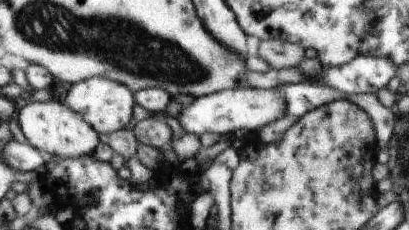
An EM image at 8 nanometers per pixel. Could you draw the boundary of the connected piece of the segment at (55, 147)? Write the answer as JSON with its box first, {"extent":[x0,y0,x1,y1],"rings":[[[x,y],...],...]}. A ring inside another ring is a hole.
{"extent":[18,99,104,158],"rings":[[[63,99],[41,103],[30,101],[20,110],[18,120],[27,141],[49,156],[80,158],[91,155],[104,138],[80,112],[73,111]]]}

